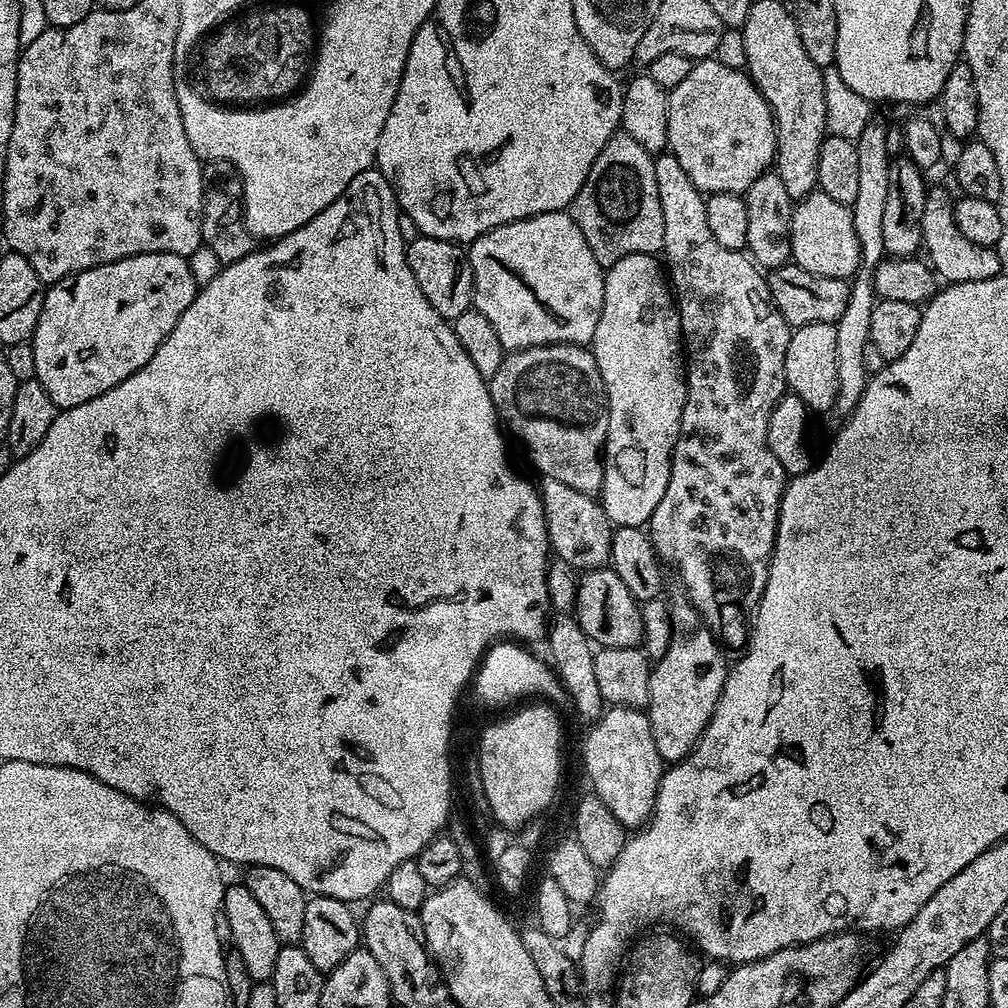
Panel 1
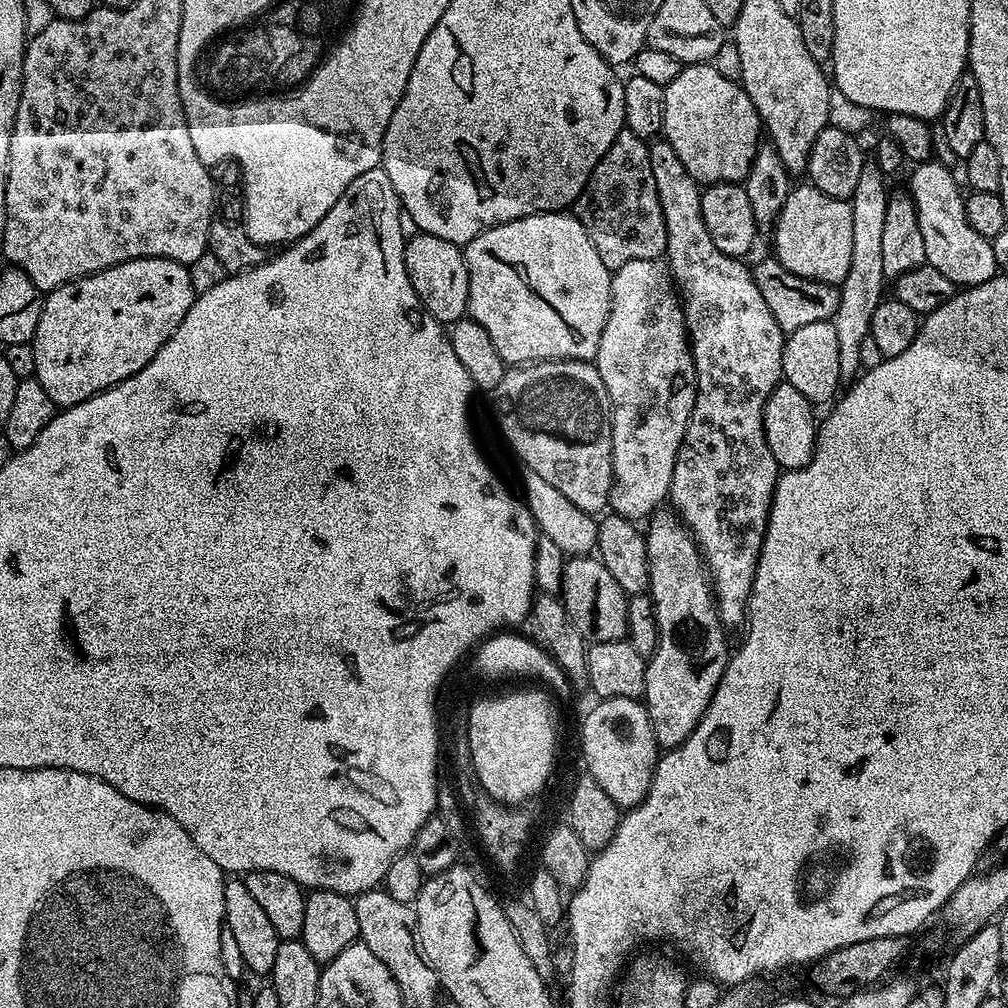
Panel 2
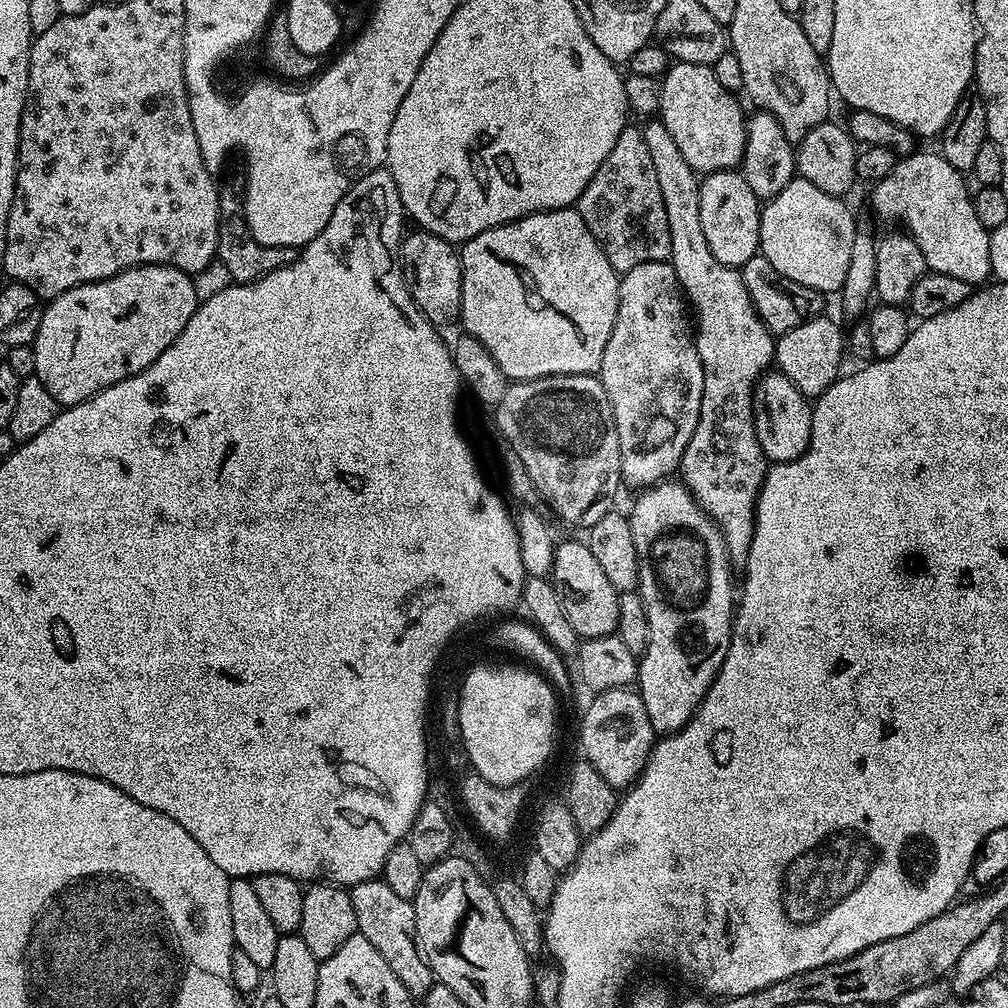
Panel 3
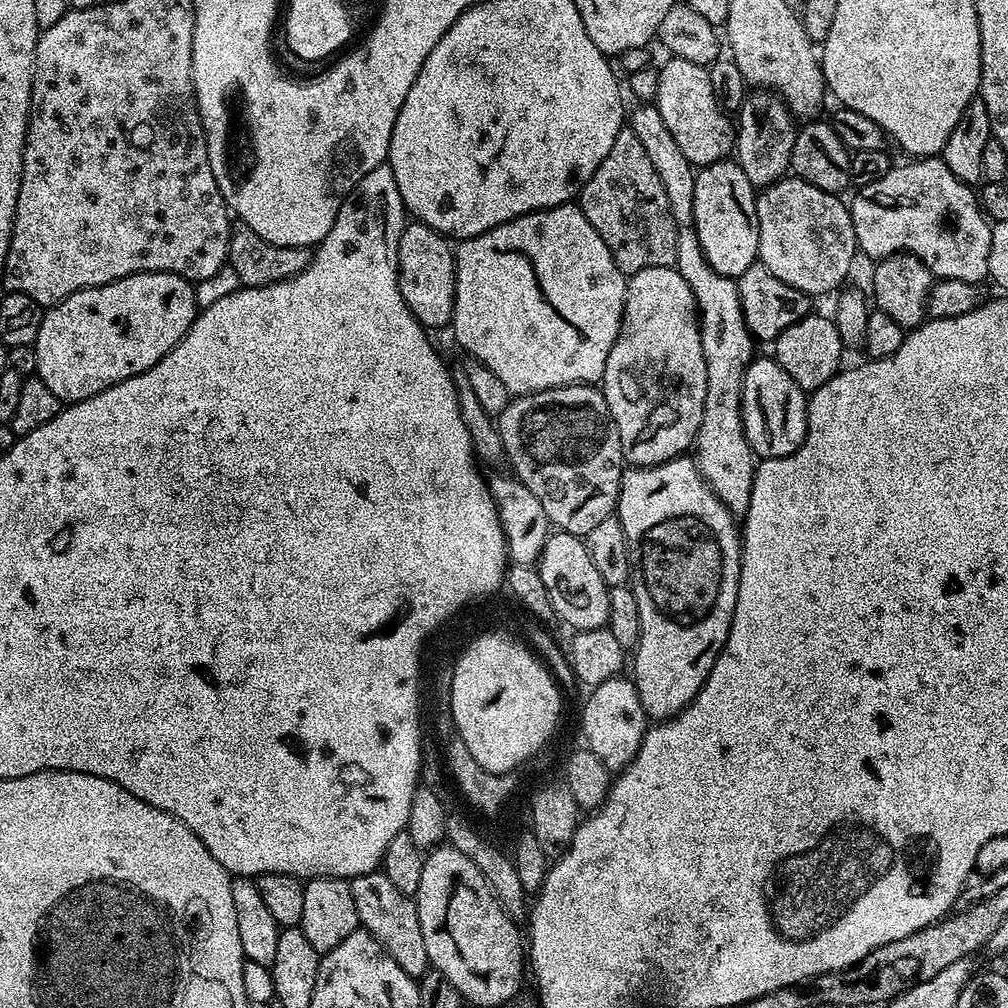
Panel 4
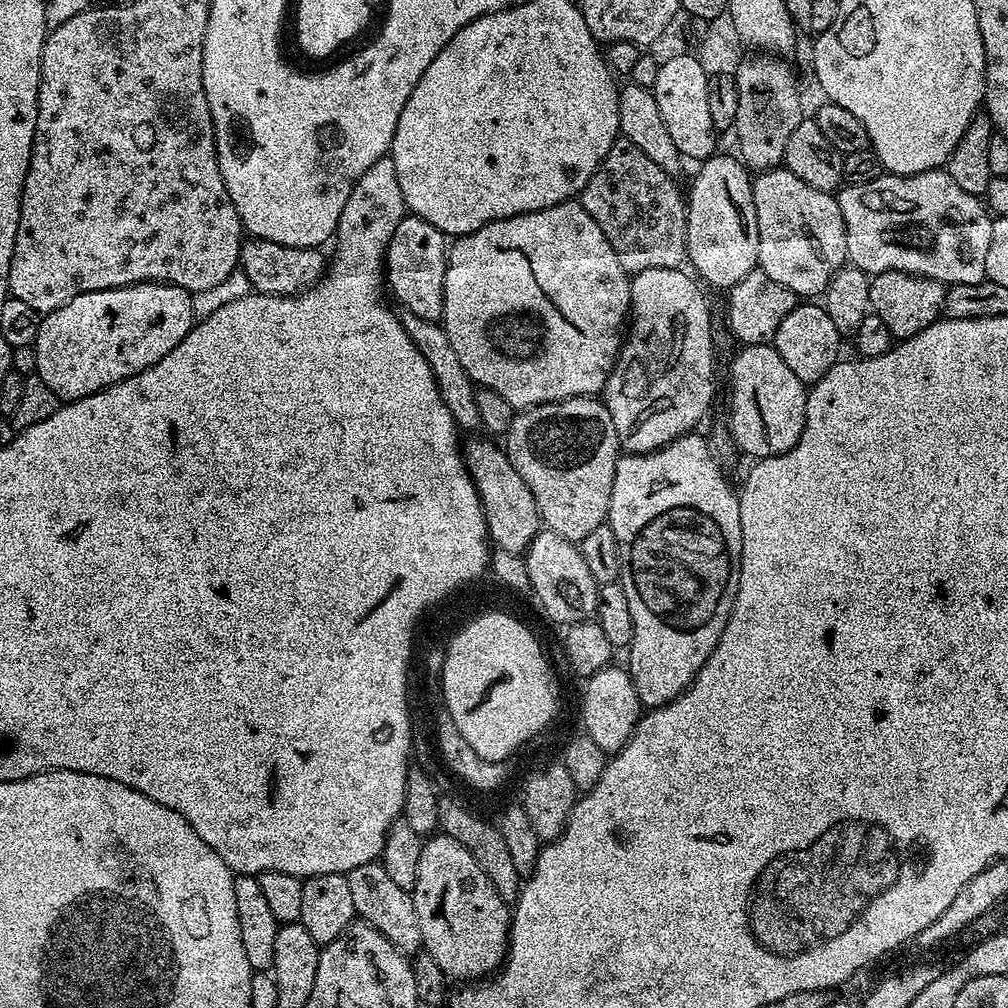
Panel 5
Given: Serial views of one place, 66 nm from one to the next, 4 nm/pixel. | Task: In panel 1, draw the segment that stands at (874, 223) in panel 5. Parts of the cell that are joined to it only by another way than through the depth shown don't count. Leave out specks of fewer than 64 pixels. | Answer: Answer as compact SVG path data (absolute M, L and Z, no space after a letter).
M933 187L929 191L926 210L922 214L922 230L924 231L922 248L925 253L928 251L927 263L941 281L948 284L982 282L1001 275L995 248L978 246L970 242L970 238L966 238L962 230L958 230L954 222L952 204L948 202L944 204L944 192L940 188Z

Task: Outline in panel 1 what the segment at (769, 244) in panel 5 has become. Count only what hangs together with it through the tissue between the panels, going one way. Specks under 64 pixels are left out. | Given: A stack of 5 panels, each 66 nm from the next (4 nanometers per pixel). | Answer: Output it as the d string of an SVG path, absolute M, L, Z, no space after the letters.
M817 190L795 201L788 241L792 247L791 263L810 274L848 280L860 268L860 247L858 234L854 234L852 209L842 202L834 202L825 192Z

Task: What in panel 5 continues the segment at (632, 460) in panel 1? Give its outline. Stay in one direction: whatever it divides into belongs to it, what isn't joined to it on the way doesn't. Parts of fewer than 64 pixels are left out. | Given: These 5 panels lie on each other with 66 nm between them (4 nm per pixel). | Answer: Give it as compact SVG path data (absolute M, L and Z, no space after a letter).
M683 267L642 270L631 277L630 323L626 328L626 339L620 345L620 354L616 358L616 365L612 367L612 373L602 393L604 405L610 410L610 418L614 418L614 430L618 434L620 447L628 454L653 452L659 448L665 448L667 444L674 442L679 436L689 435L695 429L692 427L707 414L708 407L712 404L712 316L708 313L708 300L704 297L705 289L691 275L688 277L684 271Z

